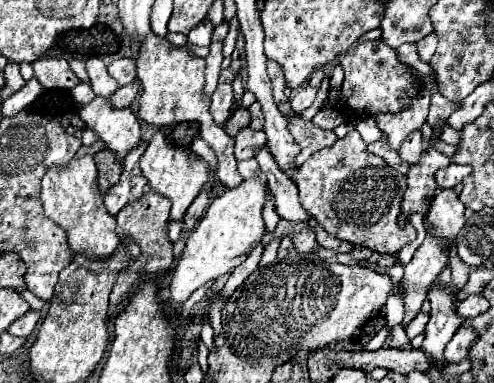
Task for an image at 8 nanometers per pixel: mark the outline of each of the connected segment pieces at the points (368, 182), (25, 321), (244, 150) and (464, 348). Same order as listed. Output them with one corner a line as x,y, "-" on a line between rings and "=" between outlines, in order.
356,130
336,140
334,146
312,154
294,174
294,182
300,190
302,206
330,236
390,254
396,254
416,238
412,224
406,228
398,226
400,202
408,188
406,176
394,170
384,158
370,154
=
30,310
30,312
26,312
20,320
16,320
16,322
8,328
8,332
14,334
14,336
24,336
24,338
28,338
28,336
32,334
32,330
36,328
38,320
40,320
40,310
=
244,128
238,132
236,136
236,146
234,146
234,154
238,160
246,160
246,158
254,158
254,154
266,144
266,134
264,132
254,132
250,128
=
460,328
460,330
454,334
454,338
448,342
448,346
446,346
446,352
444,352
446,362
450,362
450,364
456,362
456,364
458,364
460,360
464,360
464,358
468,356
470,344
474,344
472,340
476,340
474,330
472,330
472,328

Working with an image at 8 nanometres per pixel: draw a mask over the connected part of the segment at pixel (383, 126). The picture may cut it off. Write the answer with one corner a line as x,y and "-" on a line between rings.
422,90
422,94
414,100
414,104
408,110
400,114
380,114
380,116
374,116
374,120
378,128
386,134
390,148
400,150
402,140
410,132
420,130
420,126
428,116
428,110
430,110
430,92

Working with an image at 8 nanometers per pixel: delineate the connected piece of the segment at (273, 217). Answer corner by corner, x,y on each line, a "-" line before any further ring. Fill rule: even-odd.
267,187
266,193
267,195
266,195
266,204
263,210
263,220
265,222
267,231
270,231
276,228
280,220
280,217
276,213
275,207
274,207
274,198
271,194
269,187

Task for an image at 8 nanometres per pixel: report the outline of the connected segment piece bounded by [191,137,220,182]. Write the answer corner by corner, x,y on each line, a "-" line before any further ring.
195,138
191,143
192,151
196,152
203,160
205,160
211,171
214,172
214,180
220,182
217,177
216,170
218,168
218,162
214,151
208,146
208,144
202,138

